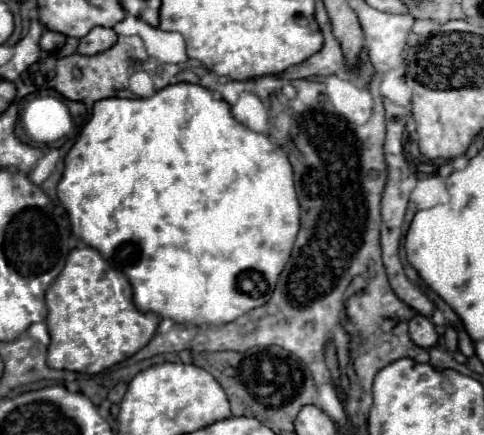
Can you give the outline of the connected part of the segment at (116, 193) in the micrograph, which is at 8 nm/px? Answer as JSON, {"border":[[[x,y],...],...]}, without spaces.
{"border":[[[176,83],[160,89],[148,99],[102,99],[94,105],[92,119],[84,125],[78,135],[78,141],[68,151],[66,169],[56,187],[60,203],[66,207],[72,233],[82,239],[86,245],[98,249],[102,257],[118,271],[122,271],[134,287],[134,303],[140,311],[156,313],[168,317],[174,323],[194,323],[194,325],[224,325],[236,321],[240,315],[268,303],[276,287],[276,279],[288,261],[296,231],[300,229],[300,205],[296,203],[292,165],[282,151],[268,135],[248,131],[242,123],[236,123],[230,113],[230,105],[222,99],[216,99],[212,91],[202,85]]]}

